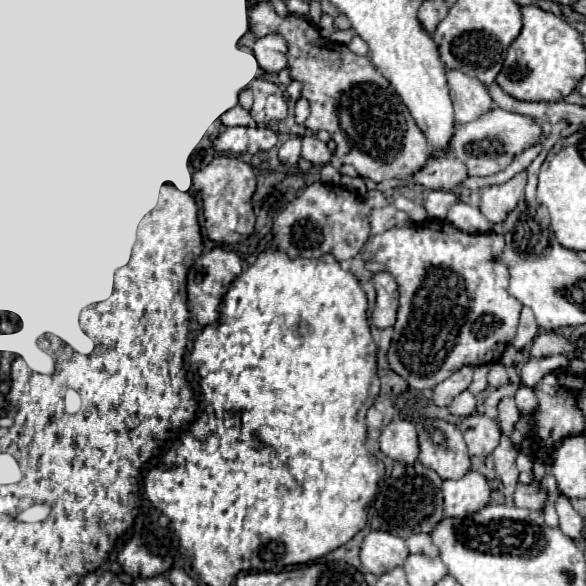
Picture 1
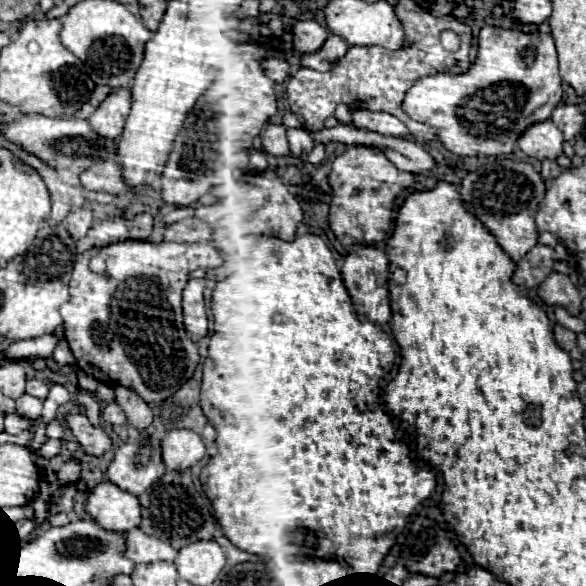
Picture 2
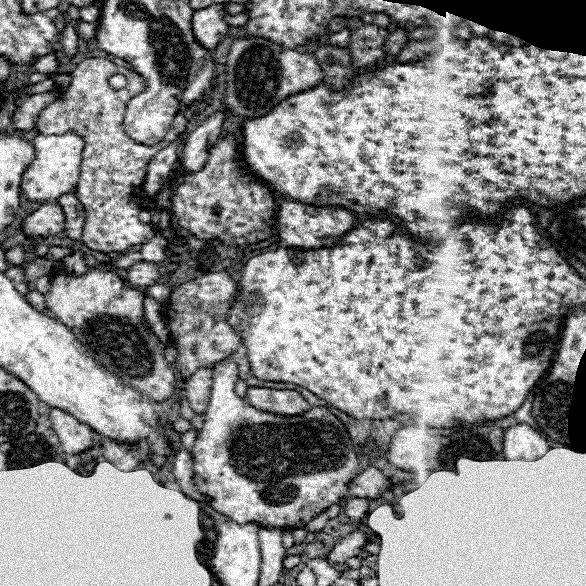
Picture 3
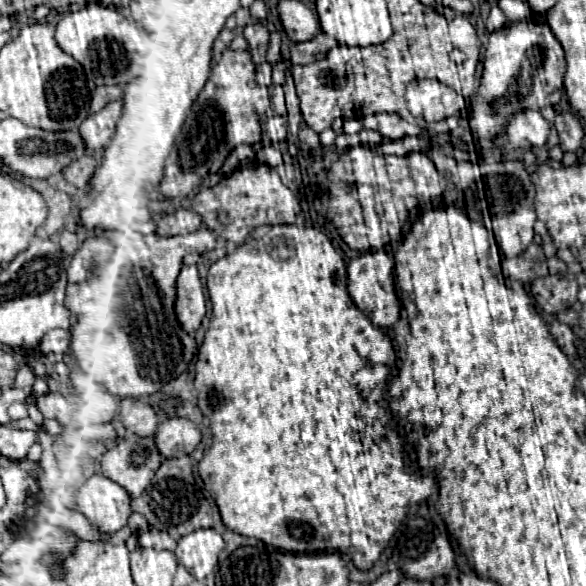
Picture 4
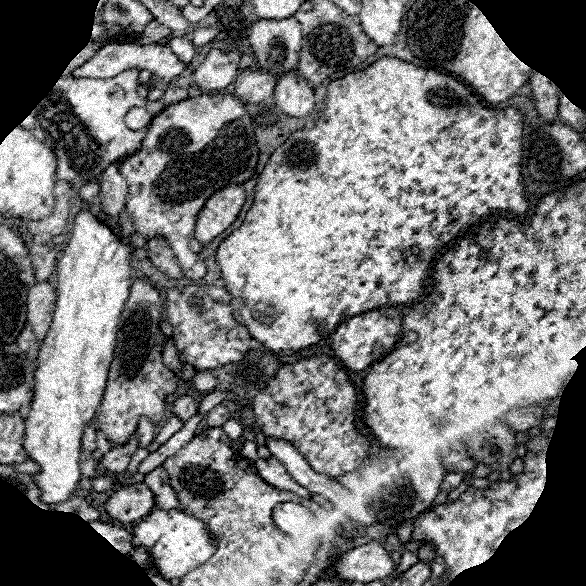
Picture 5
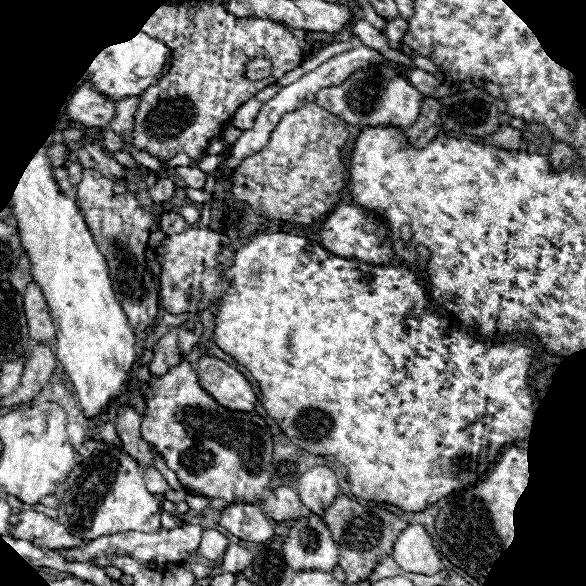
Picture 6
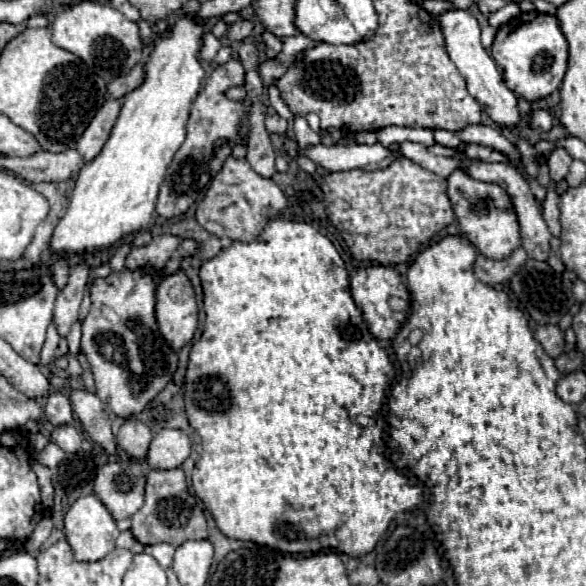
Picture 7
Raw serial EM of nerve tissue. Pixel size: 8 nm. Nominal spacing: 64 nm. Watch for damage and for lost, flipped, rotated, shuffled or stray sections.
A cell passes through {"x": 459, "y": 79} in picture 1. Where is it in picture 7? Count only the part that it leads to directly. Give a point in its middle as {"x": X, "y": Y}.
{"x": 94, "y": 138}

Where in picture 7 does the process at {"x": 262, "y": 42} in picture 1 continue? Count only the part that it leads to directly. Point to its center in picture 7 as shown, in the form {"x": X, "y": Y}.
{"x": 276, "y": 9}

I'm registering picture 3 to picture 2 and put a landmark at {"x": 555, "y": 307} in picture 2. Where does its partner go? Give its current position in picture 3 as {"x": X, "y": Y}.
{"x": 381, "y": 50}

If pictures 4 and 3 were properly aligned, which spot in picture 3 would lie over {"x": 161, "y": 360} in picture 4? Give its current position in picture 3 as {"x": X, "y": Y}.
{"x": 329, "y": 447}

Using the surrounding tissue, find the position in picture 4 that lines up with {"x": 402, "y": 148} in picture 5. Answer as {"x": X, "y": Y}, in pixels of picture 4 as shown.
{"x": 292, "y": 462}

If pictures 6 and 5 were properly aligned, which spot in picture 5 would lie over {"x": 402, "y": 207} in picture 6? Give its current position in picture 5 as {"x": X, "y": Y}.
{"x": 418, "y": 359}

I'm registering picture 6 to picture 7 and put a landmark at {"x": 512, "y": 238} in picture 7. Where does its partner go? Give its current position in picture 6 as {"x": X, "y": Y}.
{"x": 407, "y": 98}

